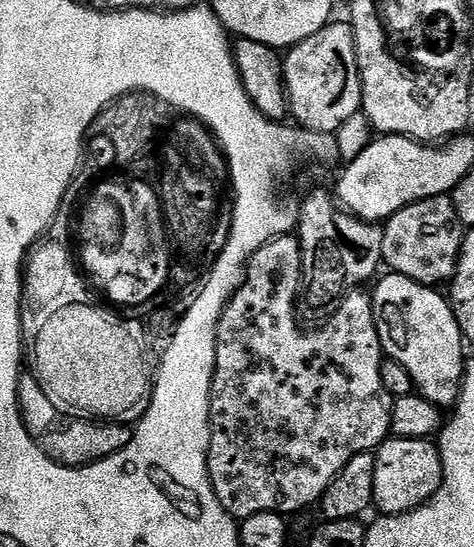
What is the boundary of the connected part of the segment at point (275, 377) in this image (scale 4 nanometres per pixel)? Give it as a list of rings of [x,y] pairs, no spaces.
[[[296,234],[280,235],[277,239],[267,241],[263,249],[259,249],[245,266],[245,280],[241,288],[231,297],[231,301],[223,309],[223,317],[219,317],[217,326],[217,364],[211,385],[209,398],[209,480],[215,489],[215,497],[219,497],[219,505],[227,509],[227,513],[240,521],[255,513],[278,512],[286,517],[292,511],[301,511],[304,507],[320,504],[323,493],[331,481],[351,461],[351,457],[359,457],[359,453],[373,453],[390,438],[391,409],[393,396],[383,389],[383,380],[379,378],[379,365],[383,358],[381,338],[373,316],[373,300],[364,290],[350,291],[342,298],[334,315],[320,324],[319,329],[301,331],[299,322],[299,288],[301,285],[301,241]]]

